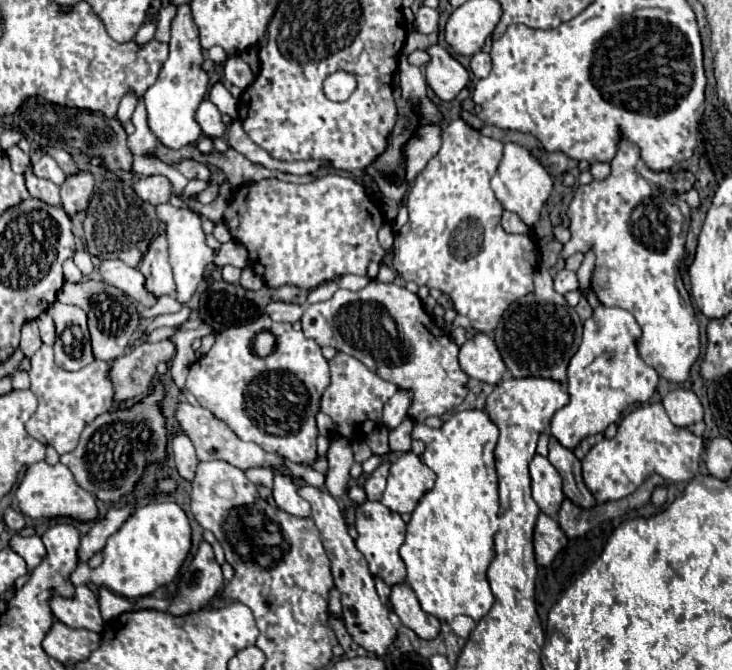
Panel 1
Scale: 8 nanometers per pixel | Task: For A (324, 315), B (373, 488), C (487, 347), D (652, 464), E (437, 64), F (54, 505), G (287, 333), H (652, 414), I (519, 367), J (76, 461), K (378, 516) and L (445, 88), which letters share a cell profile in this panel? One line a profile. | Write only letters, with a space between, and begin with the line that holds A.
A
B
C
D H
E L
F
G
I
J
K

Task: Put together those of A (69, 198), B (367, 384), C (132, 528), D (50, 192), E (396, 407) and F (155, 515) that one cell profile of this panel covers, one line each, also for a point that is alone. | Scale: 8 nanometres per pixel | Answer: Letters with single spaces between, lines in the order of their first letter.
A
B
C F
D
E

